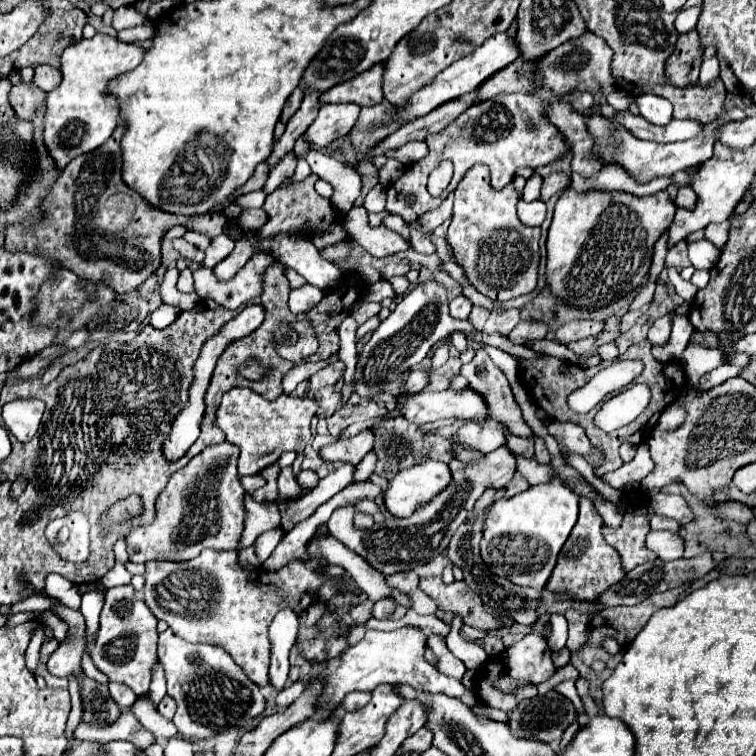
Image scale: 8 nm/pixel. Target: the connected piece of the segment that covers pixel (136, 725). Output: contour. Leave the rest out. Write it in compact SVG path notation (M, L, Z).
M127 709L121 713L121 717L115 721L115 725L111 727L103 727L103 729L95 729L91 725L79 723L79 727L75 729L75 737L81 741L91 741L91 743L107 743L113 739L127 739L131 743L135 743L141 749L147 749L151 743L155 743L155 737L135 719L133 711Z

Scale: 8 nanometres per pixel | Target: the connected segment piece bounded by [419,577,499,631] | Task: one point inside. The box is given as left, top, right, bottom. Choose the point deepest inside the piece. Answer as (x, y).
(456, 598)

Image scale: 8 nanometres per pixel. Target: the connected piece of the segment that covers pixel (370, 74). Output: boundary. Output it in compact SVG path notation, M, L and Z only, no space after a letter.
M377 63L363 75L357 75L337 87L331 87L321 95L323 103L357 103L361 107L371 107L383 101L381 95L381 71L385 71L385 63Z

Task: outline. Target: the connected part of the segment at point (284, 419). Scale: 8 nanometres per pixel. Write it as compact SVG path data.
M234 387L223 395L215 419L219 429L227 435L227 441L241 449L239 475L255 475L273 465L285 451L301 453L305 449L305 445L311 441L309 423L317 415L317 409L317 399L299 399L281 393L275 401L269 401L253 389Z

